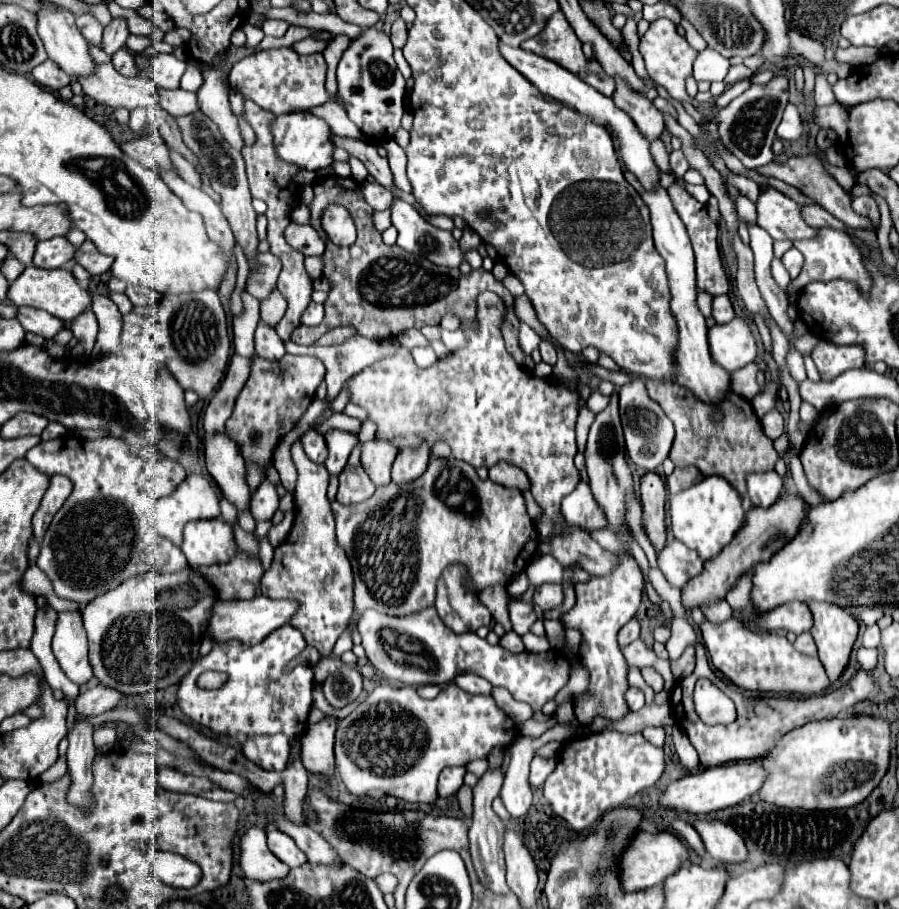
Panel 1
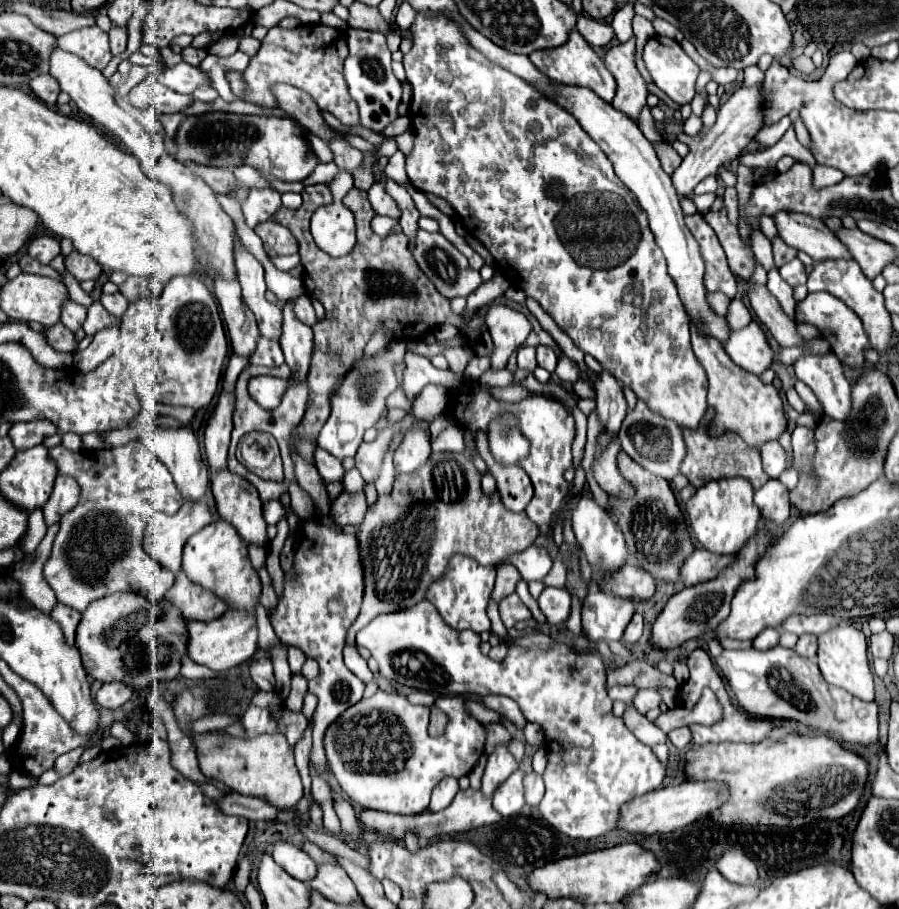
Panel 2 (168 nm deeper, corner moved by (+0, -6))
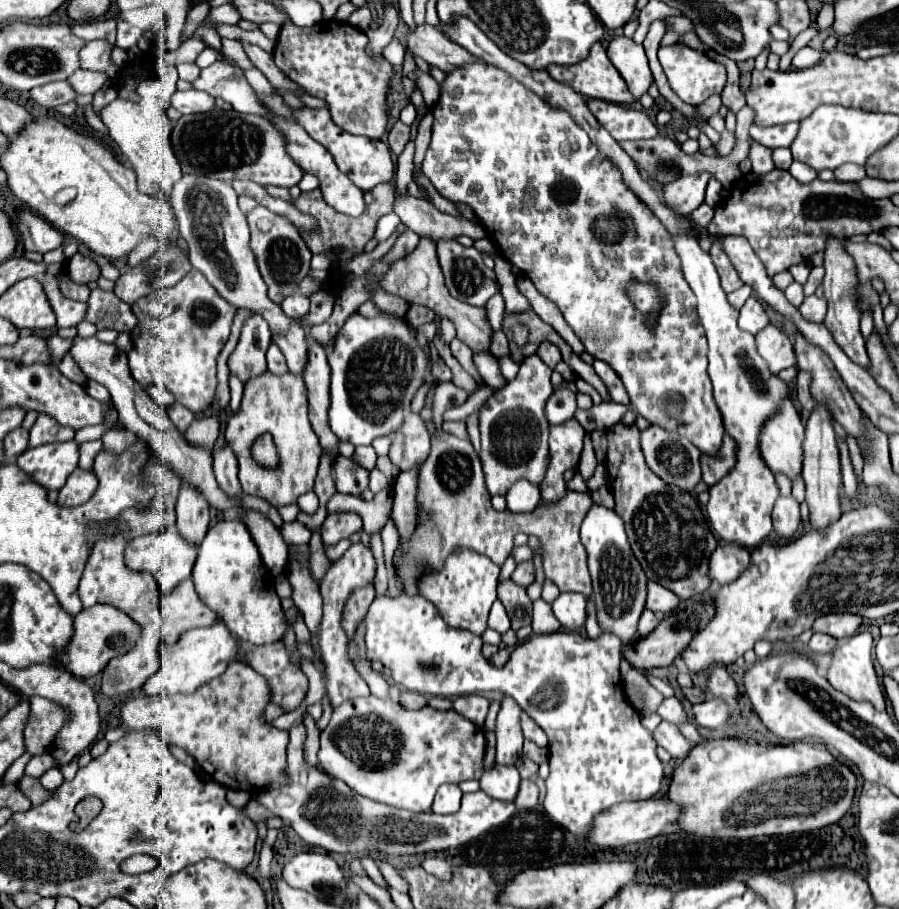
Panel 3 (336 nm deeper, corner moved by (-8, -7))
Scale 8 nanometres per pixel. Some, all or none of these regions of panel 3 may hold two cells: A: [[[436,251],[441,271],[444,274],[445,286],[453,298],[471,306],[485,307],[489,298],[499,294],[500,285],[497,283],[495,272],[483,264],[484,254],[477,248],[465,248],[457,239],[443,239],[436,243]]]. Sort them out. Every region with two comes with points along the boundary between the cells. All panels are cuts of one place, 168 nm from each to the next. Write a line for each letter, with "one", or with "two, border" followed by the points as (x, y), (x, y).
A: one

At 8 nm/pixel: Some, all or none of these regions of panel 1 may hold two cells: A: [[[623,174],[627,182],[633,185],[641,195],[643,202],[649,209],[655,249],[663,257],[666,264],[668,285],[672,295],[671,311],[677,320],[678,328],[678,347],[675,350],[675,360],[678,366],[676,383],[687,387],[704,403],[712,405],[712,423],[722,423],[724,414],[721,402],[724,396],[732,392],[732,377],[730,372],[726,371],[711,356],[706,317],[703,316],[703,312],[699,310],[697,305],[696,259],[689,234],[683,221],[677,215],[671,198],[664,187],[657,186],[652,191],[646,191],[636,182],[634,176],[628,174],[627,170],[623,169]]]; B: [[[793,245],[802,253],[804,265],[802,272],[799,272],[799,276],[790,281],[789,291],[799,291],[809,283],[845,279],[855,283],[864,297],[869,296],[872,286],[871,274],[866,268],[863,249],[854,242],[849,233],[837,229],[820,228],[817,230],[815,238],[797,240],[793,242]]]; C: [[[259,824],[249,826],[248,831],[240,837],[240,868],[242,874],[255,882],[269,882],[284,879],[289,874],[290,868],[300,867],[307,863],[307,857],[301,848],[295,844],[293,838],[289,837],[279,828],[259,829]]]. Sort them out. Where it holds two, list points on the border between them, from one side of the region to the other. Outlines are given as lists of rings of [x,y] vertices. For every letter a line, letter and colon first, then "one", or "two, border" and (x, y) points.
A: one
B: one
C: two, border (267, 829), (265, 832), (265, 842), (268, 848), (290, 867)

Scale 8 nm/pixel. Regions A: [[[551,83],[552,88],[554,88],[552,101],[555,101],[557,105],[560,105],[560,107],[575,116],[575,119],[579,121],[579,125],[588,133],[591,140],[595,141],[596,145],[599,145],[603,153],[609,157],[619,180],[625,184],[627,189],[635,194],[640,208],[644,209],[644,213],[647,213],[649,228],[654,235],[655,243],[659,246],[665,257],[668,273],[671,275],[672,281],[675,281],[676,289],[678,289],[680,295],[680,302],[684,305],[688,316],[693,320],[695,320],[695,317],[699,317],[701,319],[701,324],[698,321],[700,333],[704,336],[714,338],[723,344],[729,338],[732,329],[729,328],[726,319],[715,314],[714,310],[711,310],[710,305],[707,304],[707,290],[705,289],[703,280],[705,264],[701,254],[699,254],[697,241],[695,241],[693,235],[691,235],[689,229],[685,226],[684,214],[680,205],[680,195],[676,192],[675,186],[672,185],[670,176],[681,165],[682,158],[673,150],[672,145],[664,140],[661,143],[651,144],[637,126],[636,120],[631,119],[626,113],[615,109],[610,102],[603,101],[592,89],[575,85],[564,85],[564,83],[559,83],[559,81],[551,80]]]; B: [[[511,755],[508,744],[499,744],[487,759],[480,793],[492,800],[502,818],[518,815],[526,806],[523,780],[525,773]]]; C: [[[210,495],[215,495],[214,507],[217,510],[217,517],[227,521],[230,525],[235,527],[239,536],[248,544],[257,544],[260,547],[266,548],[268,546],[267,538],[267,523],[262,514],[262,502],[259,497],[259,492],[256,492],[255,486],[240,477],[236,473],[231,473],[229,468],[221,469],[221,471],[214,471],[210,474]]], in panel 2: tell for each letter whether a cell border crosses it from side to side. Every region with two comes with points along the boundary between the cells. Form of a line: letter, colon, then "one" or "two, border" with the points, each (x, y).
A: two, border (654, 144), (653, 147), (658, 161), (669, 175)
B: two, border (518, 769), (494, 791), (492, 800)
C: one

